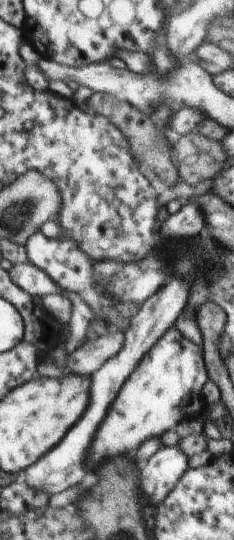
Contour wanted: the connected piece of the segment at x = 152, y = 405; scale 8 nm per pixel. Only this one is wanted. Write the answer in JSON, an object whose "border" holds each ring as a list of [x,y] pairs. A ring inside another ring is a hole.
{"border":[[[169,328],[159,342],[148,351],[135,372],[127,378],[123,388],[117,394],[117,404],[107,412],[107,420],[103,426],[99,426],[97,436],[91,446],[91,460],[99,460],[103,456],[115,456],[115,454],[127,454],[135,450],[143,440],[147,438],[160,438],[167,430],[175,430],[176,426],[183,420],[200,418],[207,409],[206,400],[202,395],[203,385],[209,380],[209,375],[204,361],[202,345],[197,345],[188,340],[177,330]]]}

